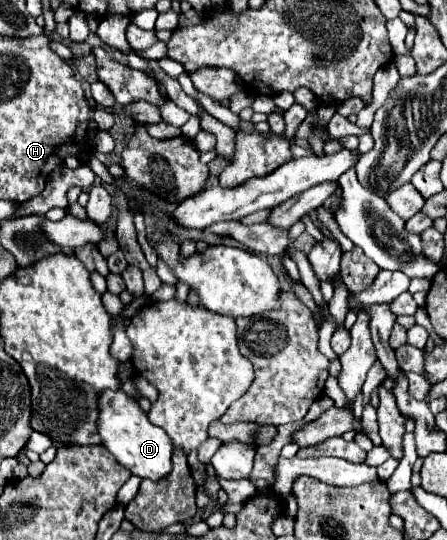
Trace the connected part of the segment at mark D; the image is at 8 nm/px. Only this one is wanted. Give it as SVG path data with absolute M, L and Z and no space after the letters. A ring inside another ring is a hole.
M122 389L104 391L98 399L100 417L98 417L98 433L104 441L104 447L116 457L120 465L130 469L132 475L140 479L160 481L172 471L172 443L164 429L152 425L140 405L130 399Z

